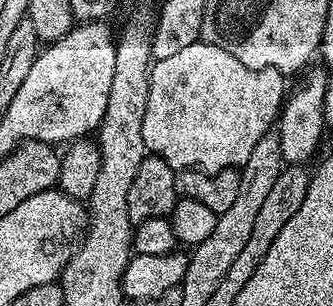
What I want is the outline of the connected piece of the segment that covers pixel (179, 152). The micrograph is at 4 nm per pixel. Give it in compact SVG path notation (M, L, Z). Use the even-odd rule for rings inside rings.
M202 42L193 46L185 46L185 50L180 50L178 54L173 54L169 58L155 60L151 66L151 77L149 78L149 106L145 106L145 126L141 126L141 134L145 134L145 146L148 153L159 156L169 166L176 170L198 170L201 172L224 172L226 168L242 169L243 163L253 154L253 148L266 132L272 131L276 127L279 113L285 103L285 93L283 94L284 73L266 68L265 70L253 71L247 66L241 66L229 50L221 50L221 46L204 44Z

